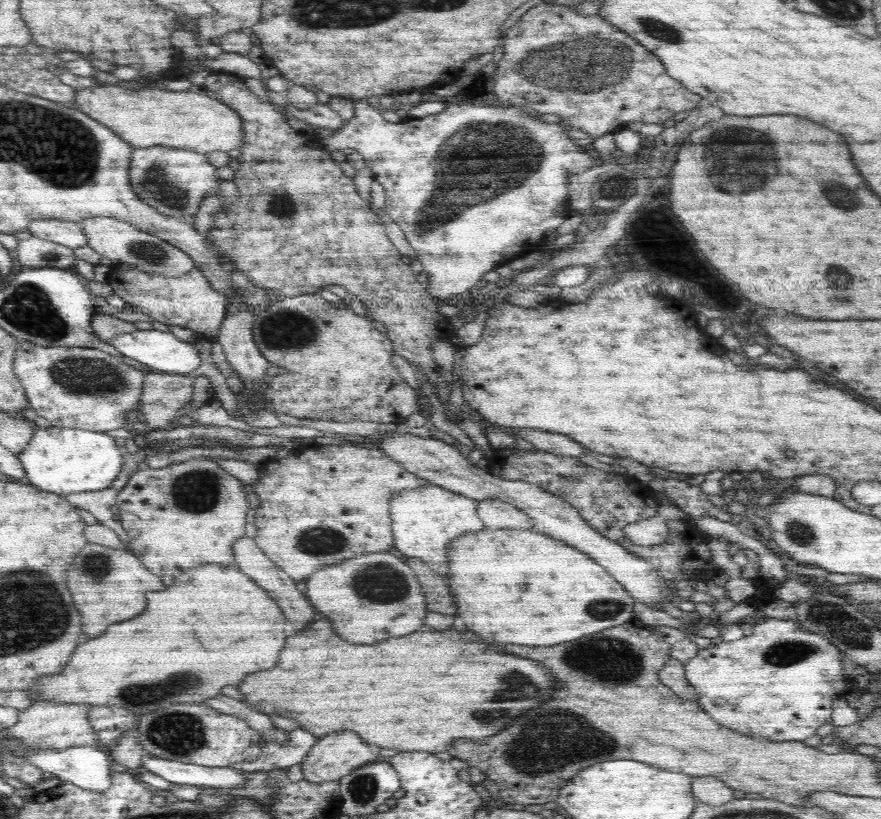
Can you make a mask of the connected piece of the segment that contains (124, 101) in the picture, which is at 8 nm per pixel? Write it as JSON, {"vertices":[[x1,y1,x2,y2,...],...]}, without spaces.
{"vertices":[[104,84,76,90,74,101,78,109,112,129,133,148,171,146,206,155,208,152,228,152,244,146,242,119,219,100,193,91,135,90]]}

